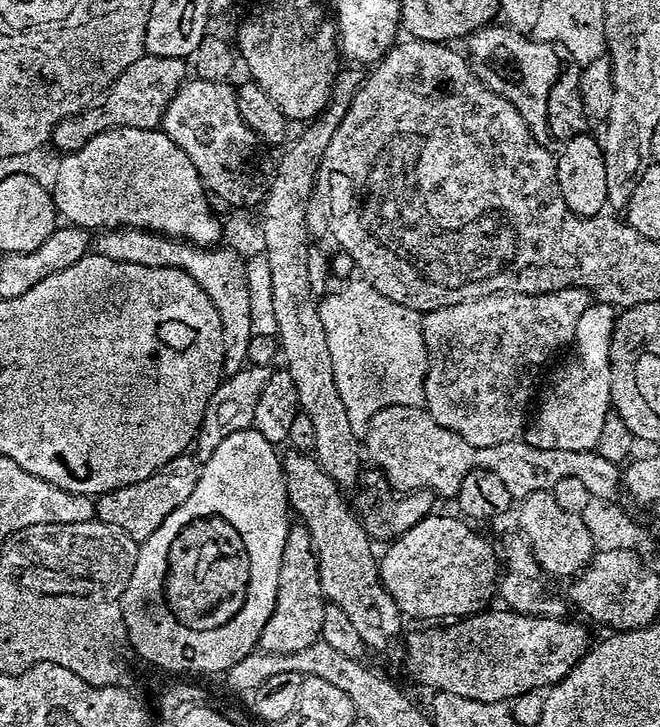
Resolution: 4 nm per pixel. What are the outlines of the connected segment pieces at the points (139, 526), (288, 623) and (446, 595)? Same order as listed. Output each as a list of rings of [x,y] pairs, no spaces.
[[[192,454],[170,458],[170,462],[158,466],[158,470],[150,474],[150,478],[142,478],[142,482],[115,488],[95,497],[95,519],[122,530],[129,541],[142,542],[150,538],[150,534],[154,534],[154,530],[158,530],[158,526],[166,522],[166,514],[174,514],[174,510],[178,510],[178,506],[182,506],[182,502],[190,498],[194,486],[198,486],[200,465],[201,461]]]
[[[303,526],[289,527],[278,570],[276,601],[268,621],[262,626],[259,651],[270,654],[294,654],[298,650],[303,650],[305,646],[310,646],[319,637],[325,603],[318,578],[316,555],[312,553],[308,531]]]
[[[430,514],[422,518],[408,532],[399,533],[396,541],[389,546],[378,560],[380,583],[396,607],[405,617],[421,616],[424,622],[444,622],[449,618],[463,618],[481,611],[484,604],[498,588],[498,552],[484,536],[471,532],[469,525],[463,519],[452,516],[436,516]]]

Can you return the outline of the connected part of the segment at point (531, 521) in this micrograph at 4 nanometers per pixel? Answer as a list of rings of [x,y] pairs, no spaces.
[[[551,492],[530,494],[524,500],[519,501],[518,508],[520,508],[521,528],[519,531],[528,541],[530,550],[540,563],[541,569],[549,577],[550,575],[565,576],[565,578],[579,576],[594,555],[590,530],[587,529],[581,514],[562,510]]]

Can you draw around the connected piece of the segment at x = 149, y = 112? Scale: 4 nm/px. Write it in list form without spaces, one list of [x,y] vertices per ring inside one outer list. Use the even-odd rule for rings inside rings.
[[[147,54],[138,57],[133,64],[126,66],[122,74],[118,74],[109,88],[105,88],[83,112],[75,112],[72,116],[60,120],[52,128],[50,137],[51,147],[56,147],[60,154],[77,152],[90,138],[94,138],[99,132],[108,132],[111,128],[160,128],[160,119],[164,116],[164,110],[170,98],[179,90],[186,79],[186,64],[178,58],[162,58],[161,56],[149,56]]]

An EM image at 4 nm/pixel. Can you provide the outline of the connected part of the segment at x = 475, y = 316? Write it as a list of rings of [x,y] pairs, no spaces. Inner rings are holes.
[[[563,288],[562,290],[543,292],[542,294],[534,294],[533,296],[530,294],[518,294],[517,292],[498,292],[494,296],[474,298],[466,302],[458,302],[454,306],[446,306],[433,312],[423,313],[424,345],[428,351],[428,369],[424,375],[423,407],[434,418],[434,422],[438,422],[438,426],[446,426],[446,430],[454,430],[454,434],[466,438],[466,442],[470,442],[474,446],[498,446],[507,440],[517,439],[526,424],[524,411],[527,408],[529,411],[530,401],[534,396],[534,388],[532,392],[532,371],[539,364],[546,363],[563,344],[565,347],[571,341],[573,333],[576,332],[578,318],[586,311],[589,303],[589,293],[585,292],[583,288]]]

